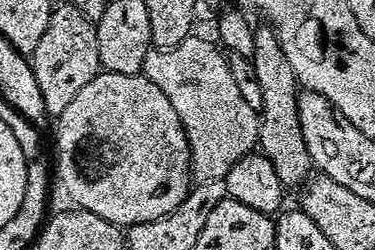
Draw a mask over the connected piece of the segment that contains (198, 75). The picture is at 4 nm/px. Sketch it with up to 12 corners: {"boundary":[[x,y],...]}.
{"boundary":[[218,43],[150,49],[141,73],[171,100],[192,177],[225,179],[258,145]]}

